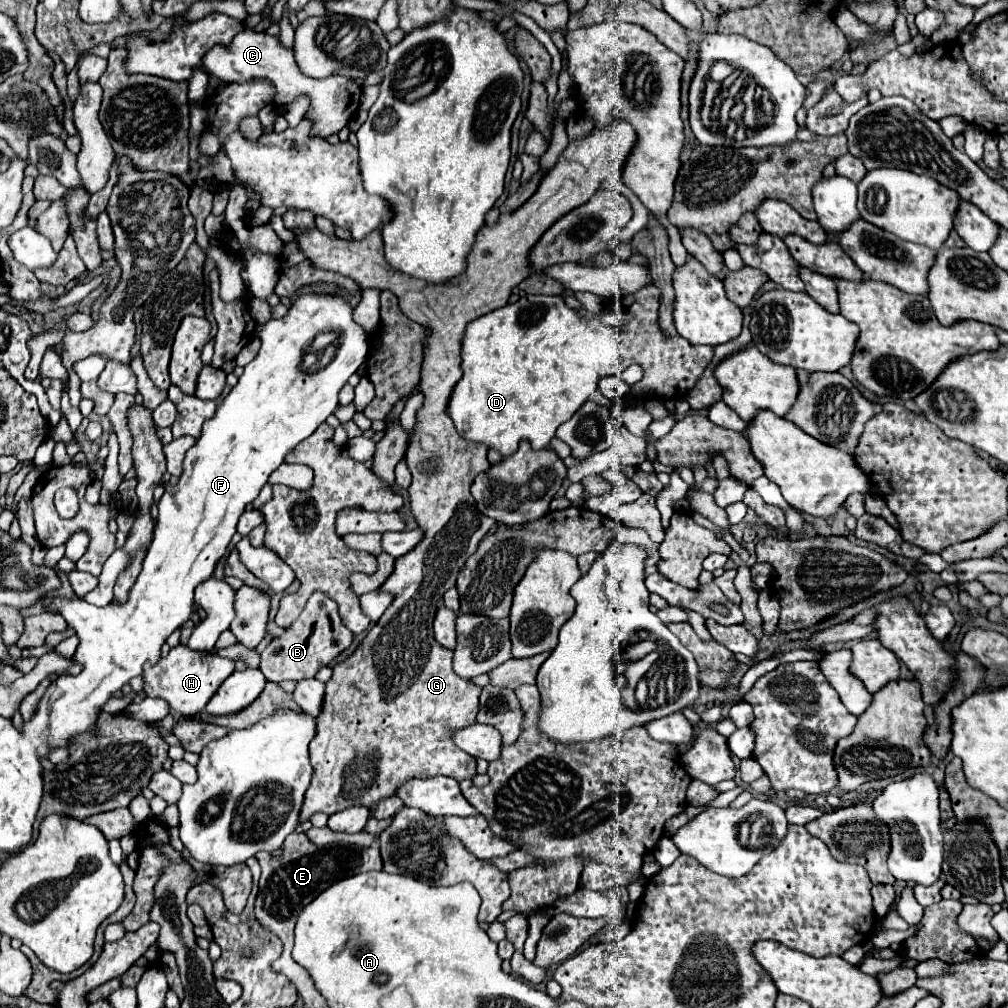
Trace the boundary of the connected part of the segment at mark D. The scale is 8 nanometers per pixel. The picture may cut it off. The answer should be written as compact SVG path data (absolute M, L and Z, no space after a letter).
M526 295L526 297L520 297L516 303L508 303L500 309L494 309L482 317L478 317L476 321L472 321L468 327L466 327L466 333L464 333L464 339L462 339L462 379L456 383L454 391L452 391L452 397L450 397L450 405L448 405L448 413L458 429L460 435L464 435L466 439L472 439L472 441L478 441L478 443L484 443L486 447L492 447L496 451L502 453L502 457L508 457L512 455L516 449L518 449L518 443L522 439L528 439L532 443L532 449L540 451L540 449L546 449L550 439L554 437L556 429L566 423L582 405L584 401L596 391L598 387L598 355L596 355L596 343L594 343L594 335L597 337L603 337L603 330L605 325L588 325L586 319L582 315L578 315L574 309L570 309L566 303L564 303L564 297L562 295Z

